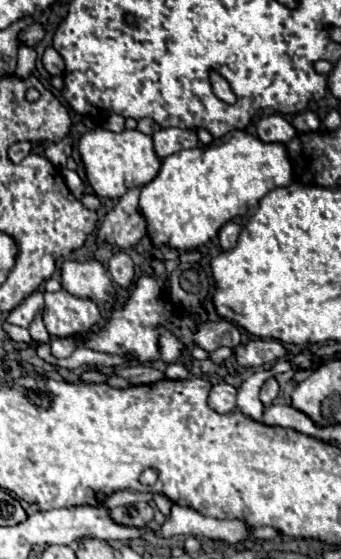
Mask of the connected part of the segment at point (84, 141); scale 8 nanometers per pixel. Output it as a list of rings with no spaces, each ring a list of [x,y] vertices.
[[[96,128],[80,138],[78,148],[92,190],[96,192],[96,196],[106,196],[106,198],[120,198],[128,188],[140,188],[148,184],[156,176],[162,164],[160,158],[154,156],[152,138],[138,130],[122,130],[116,134]]]

